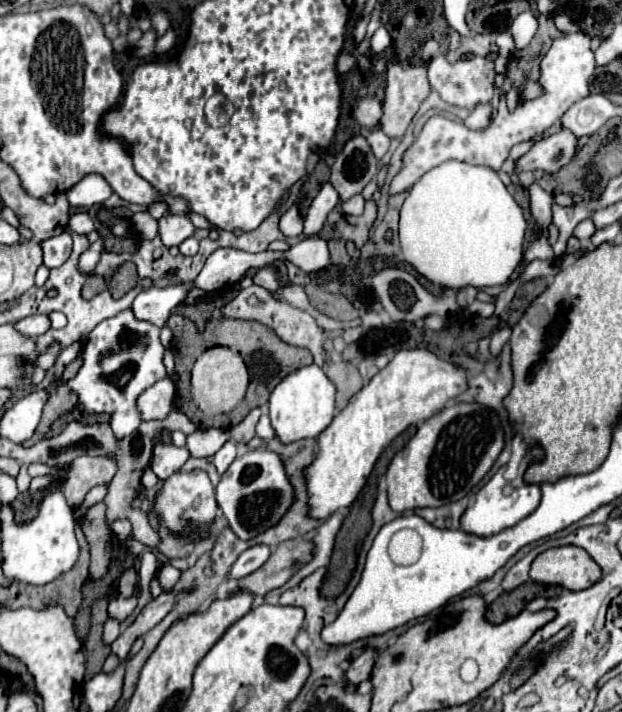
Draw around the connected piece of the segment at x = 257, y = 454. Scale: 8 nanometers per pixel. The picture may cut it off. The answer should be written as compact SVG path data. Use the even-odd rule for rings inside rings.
M266 446L240 454L220 478L216 486L216 502L226 516L232 532L242 540L250 540L276 526L294 504L294 488L280 454L268 450Z

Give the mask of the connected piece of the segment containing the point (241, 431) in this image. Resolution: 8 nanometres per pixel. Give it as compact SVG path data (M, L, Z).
M254 408L238 426L230 428L230 438L240 444L240 446L246 446L254 436L256 436L256 424L258 424L258 418L260 418L260 410Z

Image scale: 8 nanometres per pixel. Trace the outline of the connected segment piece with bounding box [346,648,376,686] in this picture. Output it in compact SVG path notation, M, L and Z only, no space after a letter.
M368 648L368 650L364 650L364 652L350 664L350 668L346 670L346 678L350 680L350 684L358 686L362 680L368 680L368 678L370 678L372 666L374 666L374 654L376 654L376 650L374 650L374 648Z

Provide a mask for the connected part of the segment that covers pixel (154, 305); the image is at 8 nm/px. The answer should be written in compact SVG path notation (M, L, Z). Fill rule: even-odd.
M180 282L172 286L164 286L164 288L154 286L136 296L132 304L132 312L138 320L146 320L162 328L168 316L172 314L172 310L186 300L188 292L190 292L190 286L180 284Z

